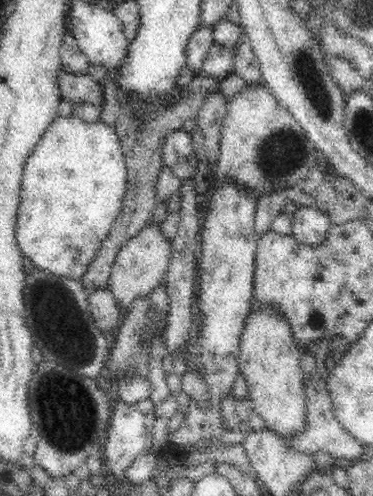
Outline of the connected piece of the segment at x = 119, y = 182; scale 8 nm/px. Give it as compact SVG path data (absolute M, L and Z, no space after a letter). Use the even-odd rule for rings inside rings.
M75 115L69 118L57 116L24 166L16 224L16 239L22 258L27 258L43 274L81 283L123 208L127 184L125 155L112 128L102 122L85 124Z

